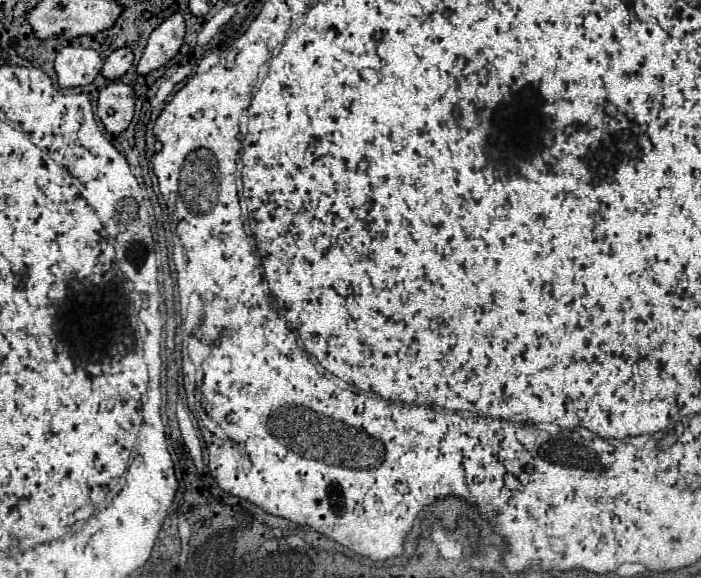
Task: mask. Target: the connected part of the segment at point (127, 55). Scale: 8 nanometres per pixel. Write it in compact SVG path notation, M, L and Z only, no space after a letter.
M120 48L120 50L114 50L108 58L106 58L106 62L104 62L104 68L102 68L102 76L106 78L106 80L118 80L118 78L122 78L126 72L128 72L128 68L132 66L132 50L130 48Z

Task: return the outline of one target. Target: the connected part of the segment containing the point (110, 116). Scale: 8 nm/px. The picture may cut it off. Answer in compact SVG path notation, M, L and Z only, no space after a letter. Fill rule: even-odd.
M110 82L98 96L98 118L106 132L120 134L134 116L134 90L122 82Z

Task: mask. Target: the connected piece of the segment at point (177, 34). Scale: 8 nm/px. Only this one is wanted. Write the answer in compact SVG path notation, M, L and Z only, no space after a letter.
M172 14L156 30L152 30L144 54L138 62L138 72L148 74L176 56L184 38L184 18L182 14Z

